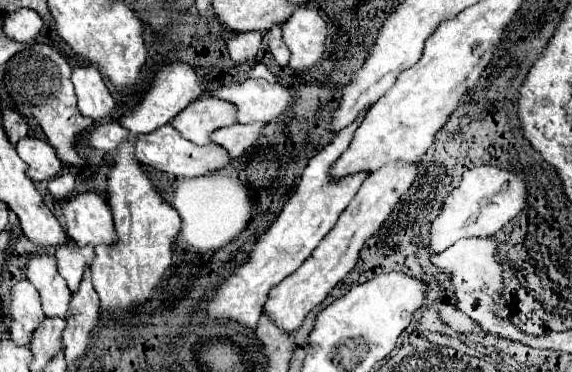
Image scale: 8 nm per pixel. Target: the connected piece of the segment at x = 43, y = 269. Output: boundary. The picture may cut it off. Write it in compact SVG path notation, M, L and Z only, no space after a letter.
M46 252L28 254L26 276L40 294L44 314L66 318L68 300L70 300L72 292L66 286L66 280L62 280L62 276L54 264L54 256L46 254Z

